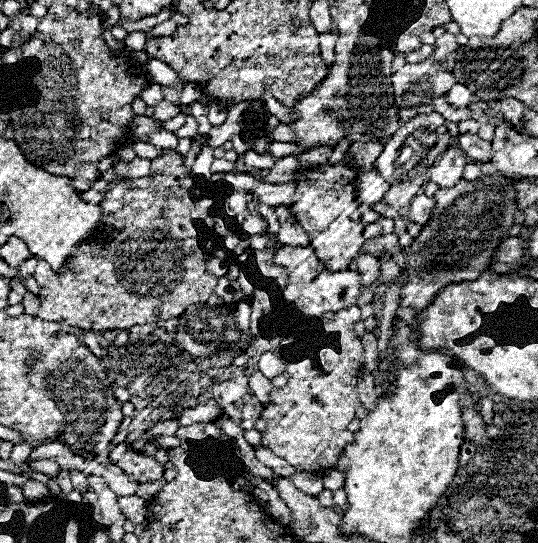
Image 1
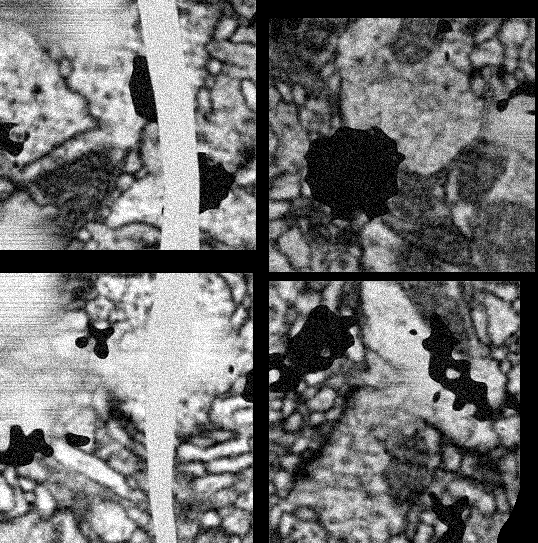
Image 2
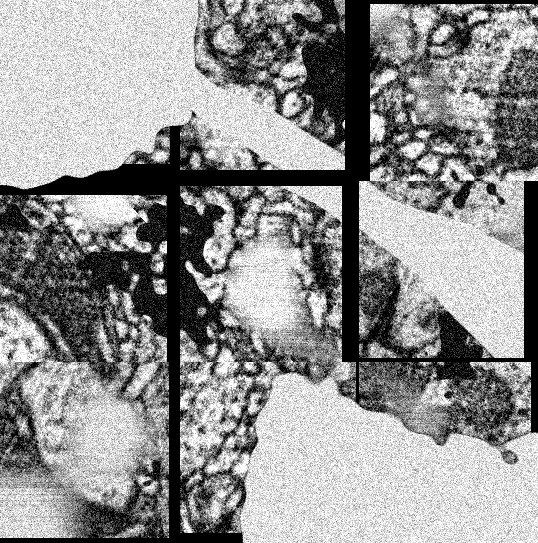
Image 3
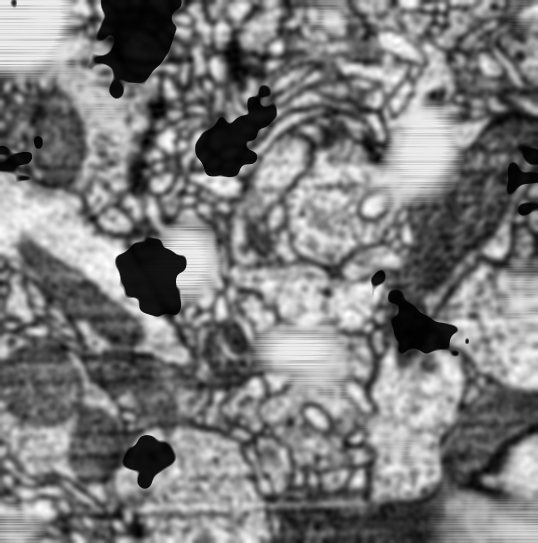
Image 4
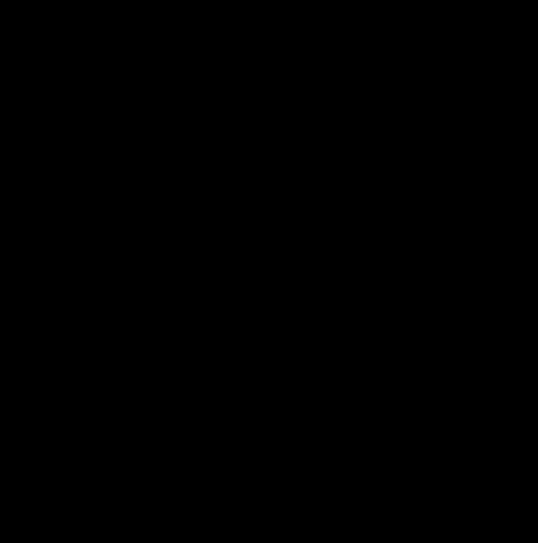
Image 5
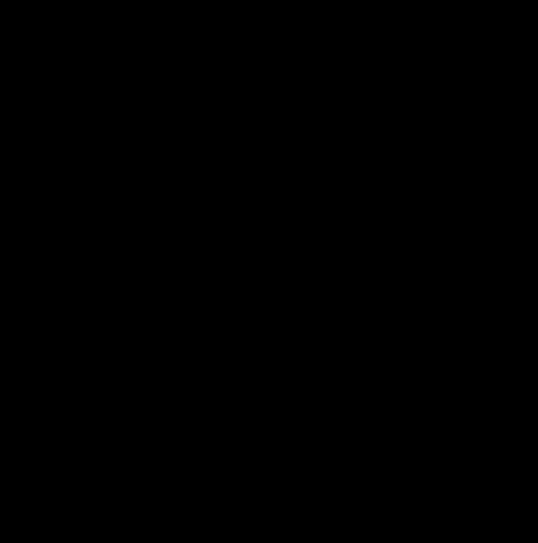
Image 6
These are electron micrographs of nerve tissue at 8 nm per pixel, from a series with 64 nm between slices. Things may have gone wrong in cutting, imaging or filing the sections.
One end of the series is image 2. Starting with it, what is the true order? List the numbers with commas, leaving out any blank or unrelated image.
2, 4, 3, 1

